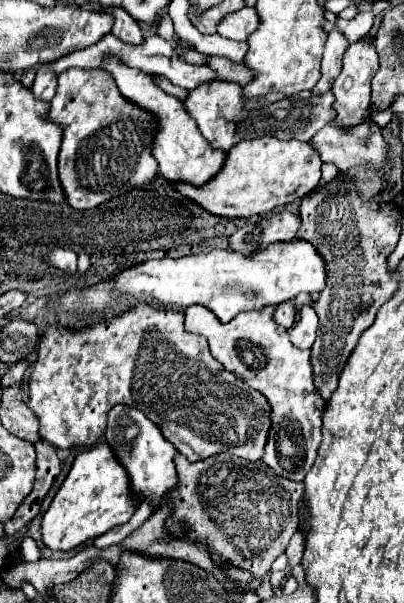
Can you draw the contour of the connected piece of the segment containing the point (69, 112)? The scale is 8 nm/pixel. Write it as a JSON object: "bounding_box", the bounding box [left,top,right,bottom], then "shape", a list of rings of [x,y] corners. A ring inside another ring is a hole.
{"bounding_box":[48,69,158,209],"shape":[[[66,69],[66,73],[60,73],[48,119],[62,127],[58,177],[64,201],[70,207],[92,209],[124,191],[144,187],[156,177],[158,165],[152,157],[156,119],[128,103],[110,73],[102,69]]]}

